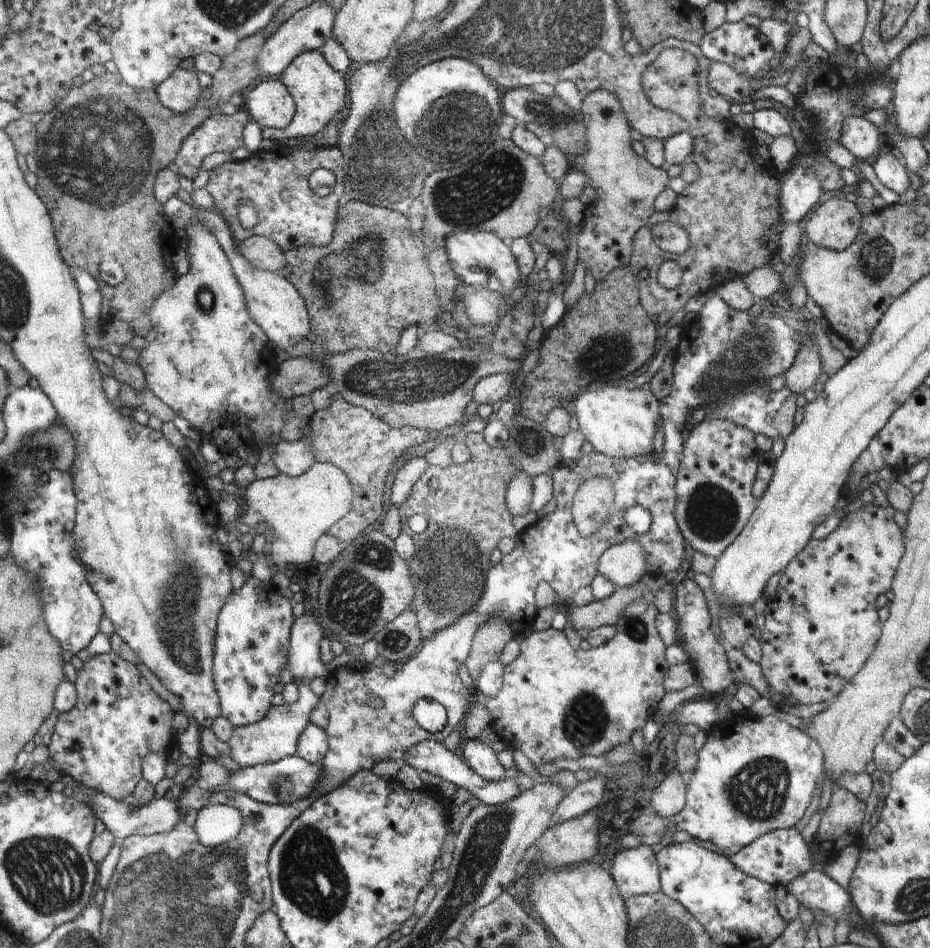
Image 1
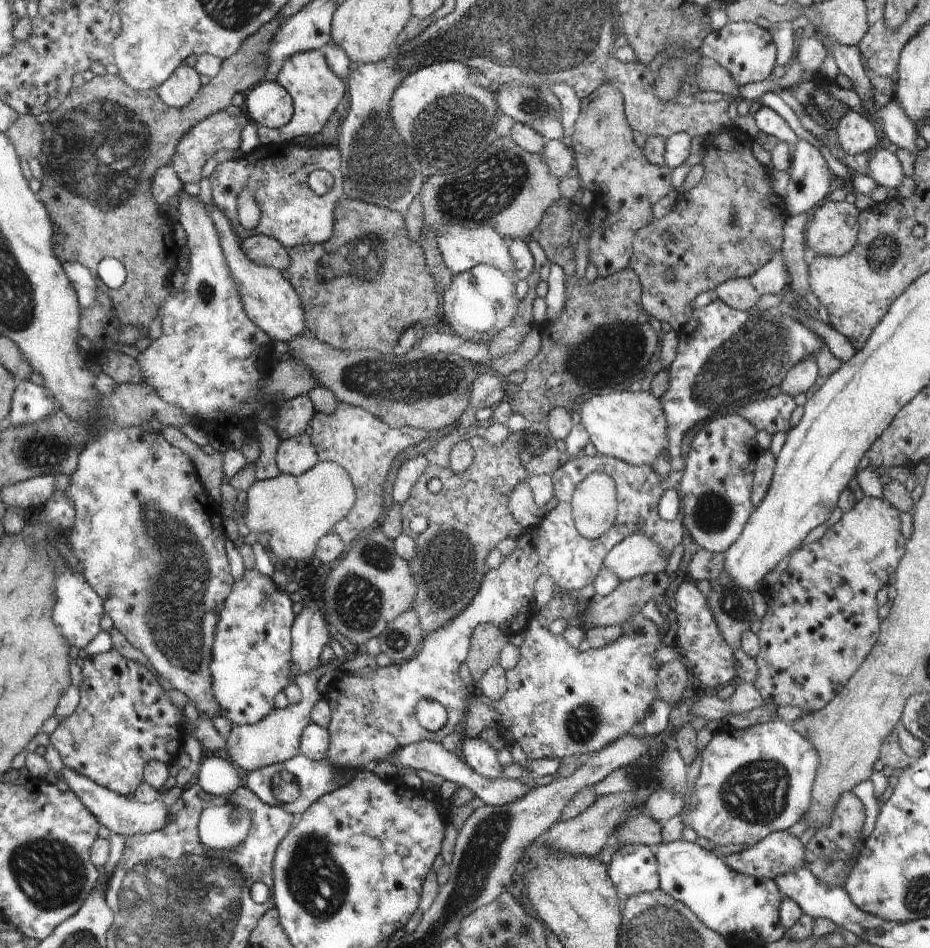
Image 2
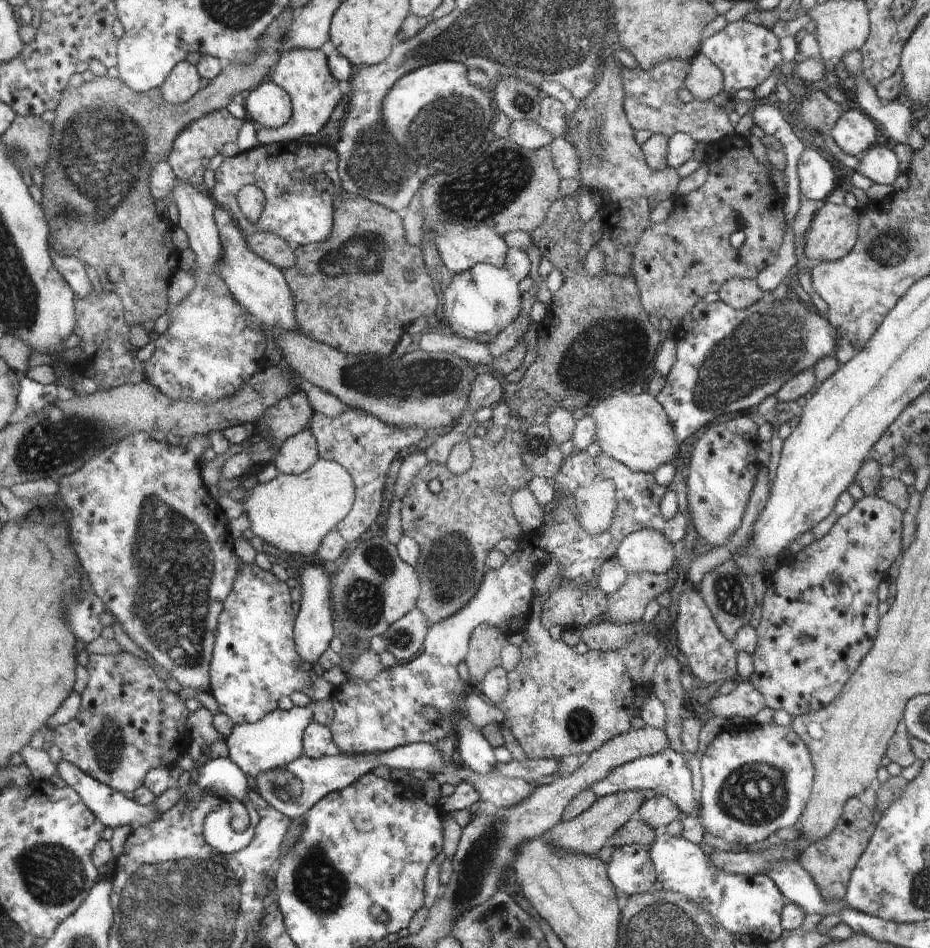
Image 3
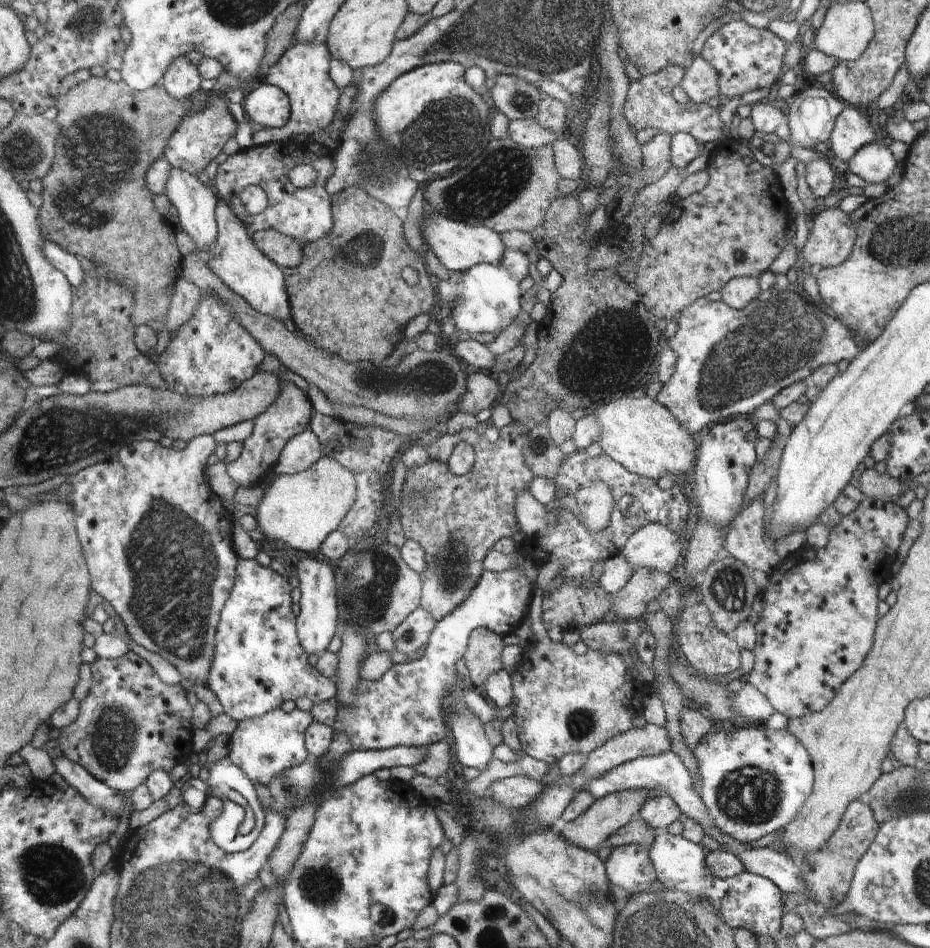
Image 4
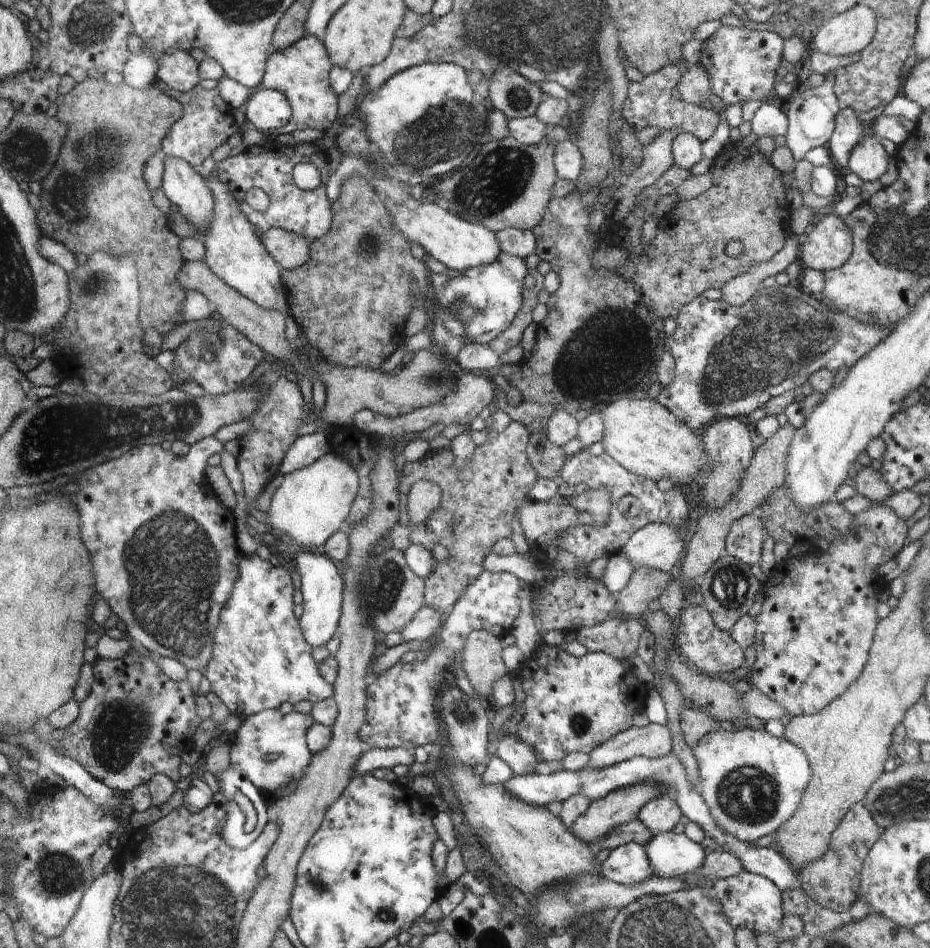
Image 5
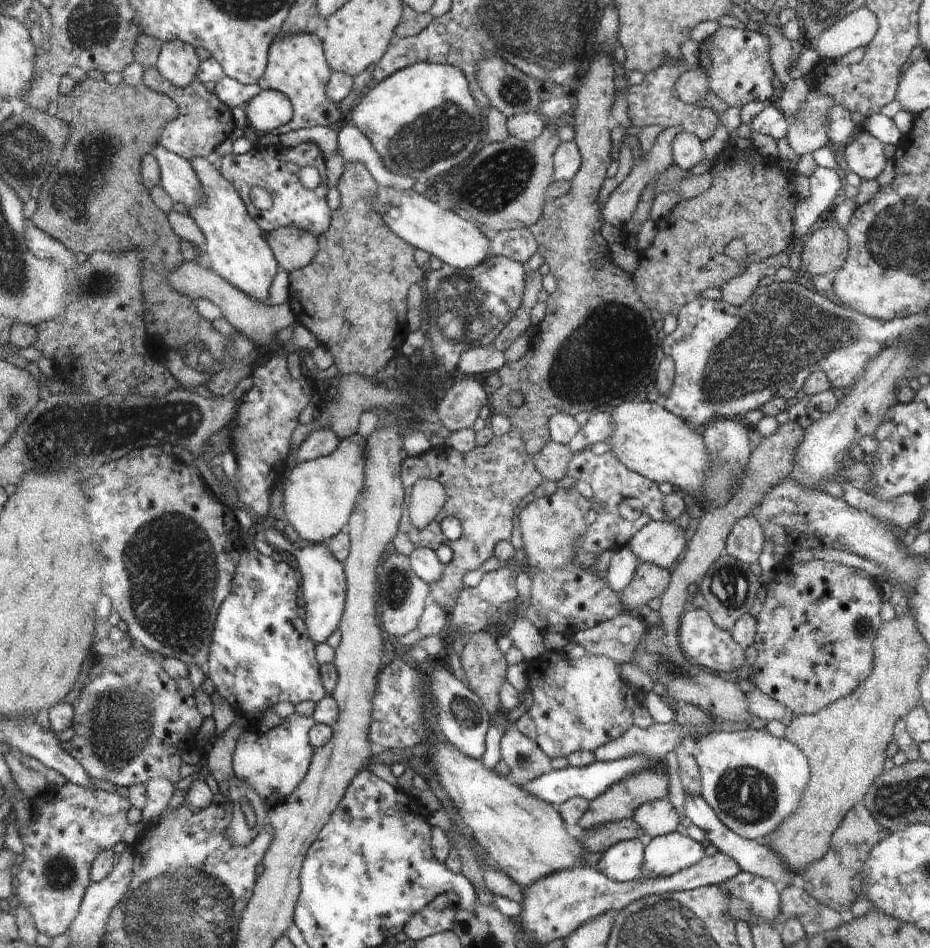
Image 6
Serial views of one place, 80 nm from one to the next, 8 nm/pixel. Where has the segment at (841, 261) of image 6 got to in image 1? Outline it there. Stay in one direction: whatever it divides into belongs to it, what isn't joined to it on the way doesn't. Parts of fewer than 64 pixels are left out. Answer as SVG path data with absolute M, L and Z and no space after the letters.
M826 195L803 222L805 240L817 247L845 251L857 240L863 218L846 197Z

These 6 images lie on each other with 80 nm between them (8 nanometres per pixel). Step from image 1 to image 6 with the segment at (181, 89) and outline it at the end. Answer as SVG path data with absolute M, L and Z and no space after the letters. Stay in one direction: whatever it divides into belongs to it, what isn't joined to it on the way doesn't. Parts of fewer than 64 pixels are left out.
M180 40L163 42L157 59L158 73L176 88L189 87L197 78L198 56L190 44Z

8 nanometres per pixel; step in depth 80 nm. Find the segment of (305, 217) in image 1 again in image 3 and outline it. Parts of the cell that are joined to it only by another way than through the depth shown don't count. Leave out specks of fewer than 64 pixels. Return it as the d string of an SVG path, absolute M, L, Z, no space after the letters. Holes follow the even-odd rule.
M298 140L290 143L272 143L269 145L256 145L254 148L246 152L238 153L233 157L226 157L220 166L215 169L215 185L209 192L217 205L225 208L234 216L237 221L238 204L236 204L236 195L242 186L254 185L260 188L265 196L265 205L263 206L260 218L254 223L252 228L239 227L240 232L245 238L249 237L254 232L273 232L284 240L287 240L293 248L298 245L307 245L322 242L328 239L333 232L333 196L326 192L318 192L312 186L311 179L316 174L326 174L332 184L336 187L337 193L342 193L340 177L337 171L338 155L334 148L325 146L310 146L301 143ZM301 170L303 176L300 179L292 178L292 172Z

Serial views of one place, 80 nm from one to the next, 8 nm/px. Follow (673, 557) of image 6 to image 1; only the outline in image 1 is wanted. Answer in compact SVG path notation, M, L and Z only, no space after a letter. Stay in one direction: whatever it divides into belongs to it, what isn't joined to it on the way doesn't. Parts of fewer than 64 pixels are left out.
M626 539L610 547L602 554L598 566L598 573L610 578L617 588L629 587L641 579L649 568L647 552L637 539Z

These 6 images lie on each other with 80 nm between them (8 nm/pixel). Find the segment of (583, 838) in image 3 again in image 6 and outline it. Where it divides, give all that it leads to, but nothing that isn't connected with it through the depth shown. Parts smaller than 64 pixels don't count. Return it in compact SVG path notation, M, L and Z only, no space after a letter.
M658 766L656 770L647 769L640 773L628 776L616 785L610 786L604 790L597 798L589 802L589 808L580 821L578 822L580 828L584 832L592 830L592 828L601 827L602 824L633 819L636 811L654 800L667 799L669 795L669 774L662 766Z

